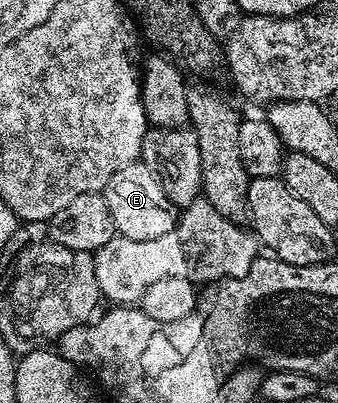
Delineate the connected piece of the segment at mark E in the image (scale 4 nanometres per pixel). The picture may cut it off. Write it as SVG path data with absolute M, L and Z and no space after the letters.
M143 161L123 165L119 173L107 181L103 192L107 209L111 213L113 230L120 238L131 241L155 241L167 233L179 222L179 211L164 192L163 185L156 174Z

